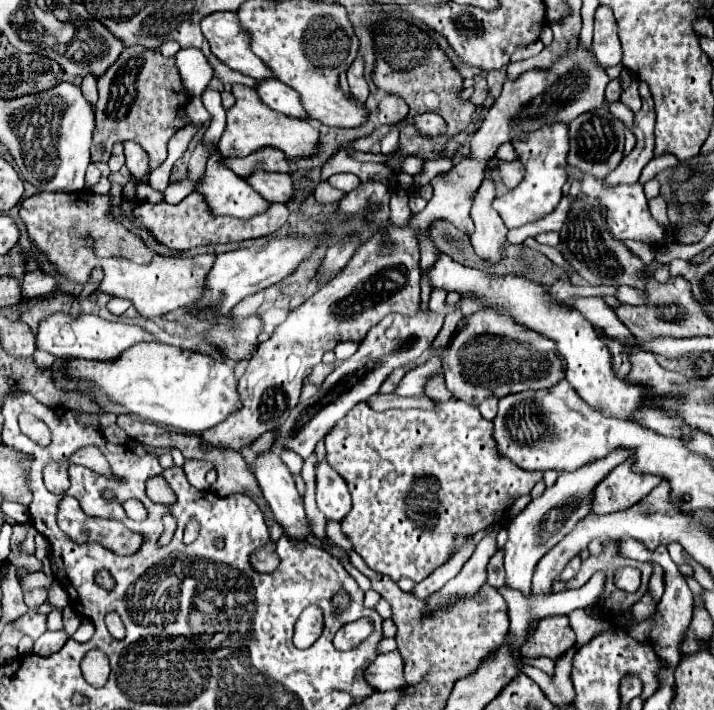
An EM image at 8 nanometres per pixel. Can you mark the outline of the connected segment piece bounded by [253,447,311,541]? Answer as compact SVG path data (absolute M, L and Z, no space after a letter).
M269 447L267 451L263 451L261 455L255 457L253 461L253 471L255 471L255 477L259 481L259 487L265 495L265 501L269 503L275 519L279 525L283 525L287 529L287 535L295 541L301 541L309 531L309 521L305 517L305 509L303 509L303 499L299 497L297 489L295 489L295 481L293 481L293 475L291 471L287 469L287 465L281 461L281 457Z

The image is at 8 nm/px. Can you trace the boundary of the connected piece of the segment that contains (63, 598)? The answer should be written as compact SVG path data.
M53 579L51 587L49 587L49 603L51 603L53 607L57 607L57 609L63 609L63 607L69 605L69 597L67 597L65 589L59 585L57 579Z

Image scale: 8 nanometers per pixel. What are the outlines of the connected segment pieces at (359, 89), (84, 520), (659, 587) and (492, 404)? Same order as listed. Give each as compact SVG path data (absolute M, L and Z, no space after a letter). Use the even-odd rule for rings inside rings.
M361 57L355 59L353 65L349 67L347 81L349 81L349 87L351 87L353 97L357 101L365 103L365 99L369 97L369 85L367 85L367 79L365 79L365 61Z
M67 517L57 519L57 525L67 533L75 543L101 543L103 547L119 553L131 555L141 547L141 535L129 531L119 521L103 521L97 517Z
M651 563L651 565L653 566L653 574L649 582L648 592L658 603L664 593L663 569L657 563Z
M491 397L491 399L485 399L481 405L479 405L479 411L483 413L485 419L493 419L497 415L497 399Z

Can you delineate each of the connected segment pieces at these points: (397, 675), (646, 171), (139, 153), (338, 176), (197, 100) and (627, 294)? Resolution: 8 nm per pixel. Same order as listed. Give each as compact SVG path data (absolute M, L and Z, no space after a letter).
M399 651L379 655L365 673L365 679L375 687L375 691L389 691L397 687L405 687L403 675L403 657Z
M659 155L659 157L653 157L645 167L643 167L643 173L639 177L639 183L647 183L649 179L653 179L659 171L665 171L669 167L677 167L679 161L673 157L673 155Z
M131 141L125 143L125 157L127 157L127 169L131 171L133 177L137 177L137 179L149 177L149 173L151 173L149 157L137 143L131 143Z
M335 173L335 175L331 175L327 181L329 181L329 185L333 185L333 187L345 191L345 193L349 193L349 191L353 191L355 187L361 185L359 177L353 175L353 173Z
M193 97L193 99L187 103L187 107L185 107L185 117L183 117L183 119L187 121L187 125L201 125L201 123L205 123L205 121L211 119L211 115L207 113L207 109L205 109L203 103L201 103L201 97Z
M621 285L619 291L621 291L621 293L619 293L619 301L621 301L621 303L631 303L631 305L635 305L635 303L645 303L645 301L647 301L645 291L637 291L635 287Z

